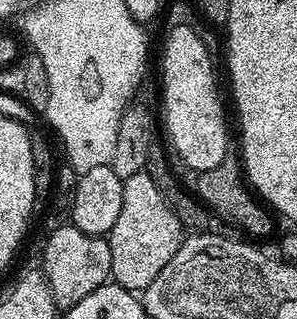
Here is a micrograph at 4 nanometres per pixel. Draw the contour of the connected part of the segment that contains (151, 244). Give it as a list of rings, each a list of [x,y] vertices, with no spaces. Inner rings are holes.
[[[143,171],[124,179],[122,208],[114,227],[106,236],[110,247],[111,280],[124,289],[143,291],[154,283],[158,271],[174,259],[186,230],[158,183],[154,183],[148,172]]]

